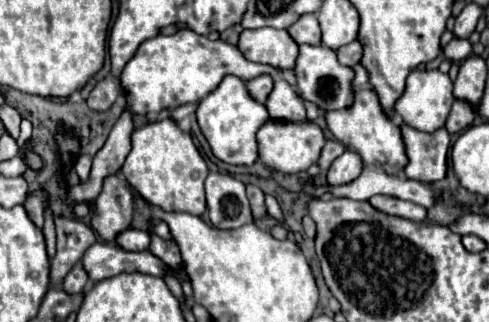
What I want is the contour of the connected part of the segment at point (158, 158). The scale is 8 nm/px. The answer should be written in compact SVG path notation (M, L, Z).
M170 118L134 130L132 150L126 156L122 172L128 184L148 204L160 206L166 212L188 212L194 216L206 212L204 180L208 176L208 166L194 146L190 132L180 130Z

